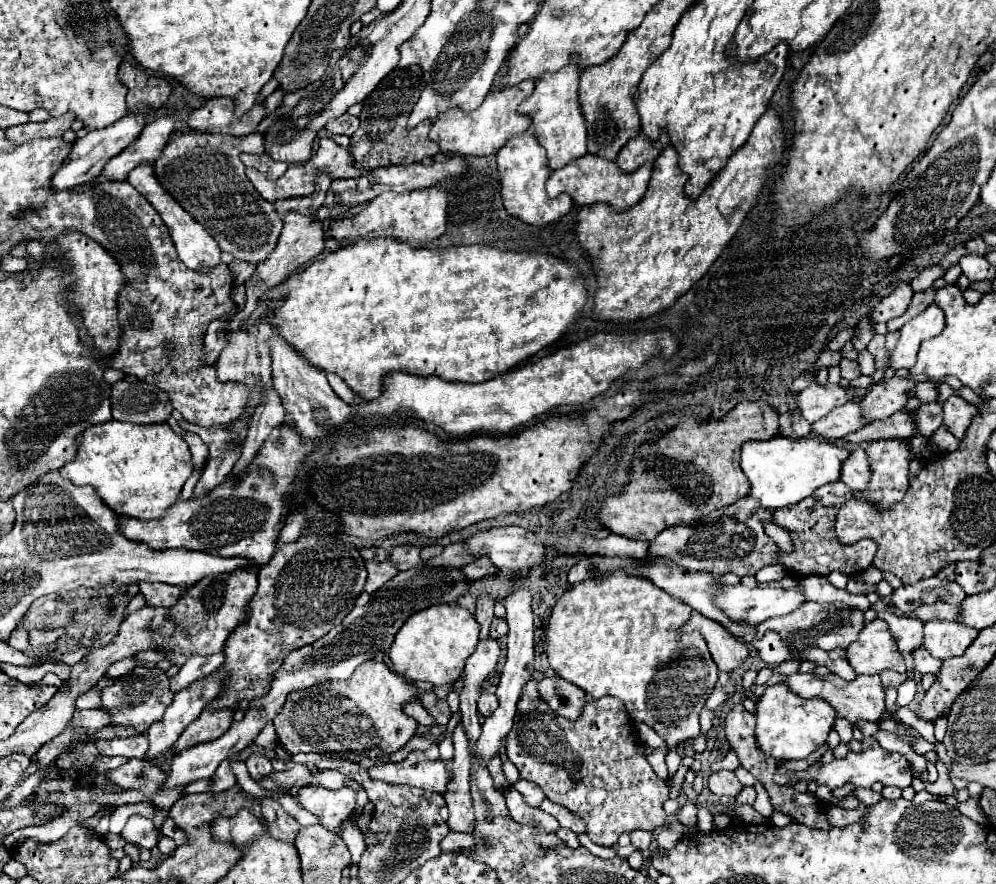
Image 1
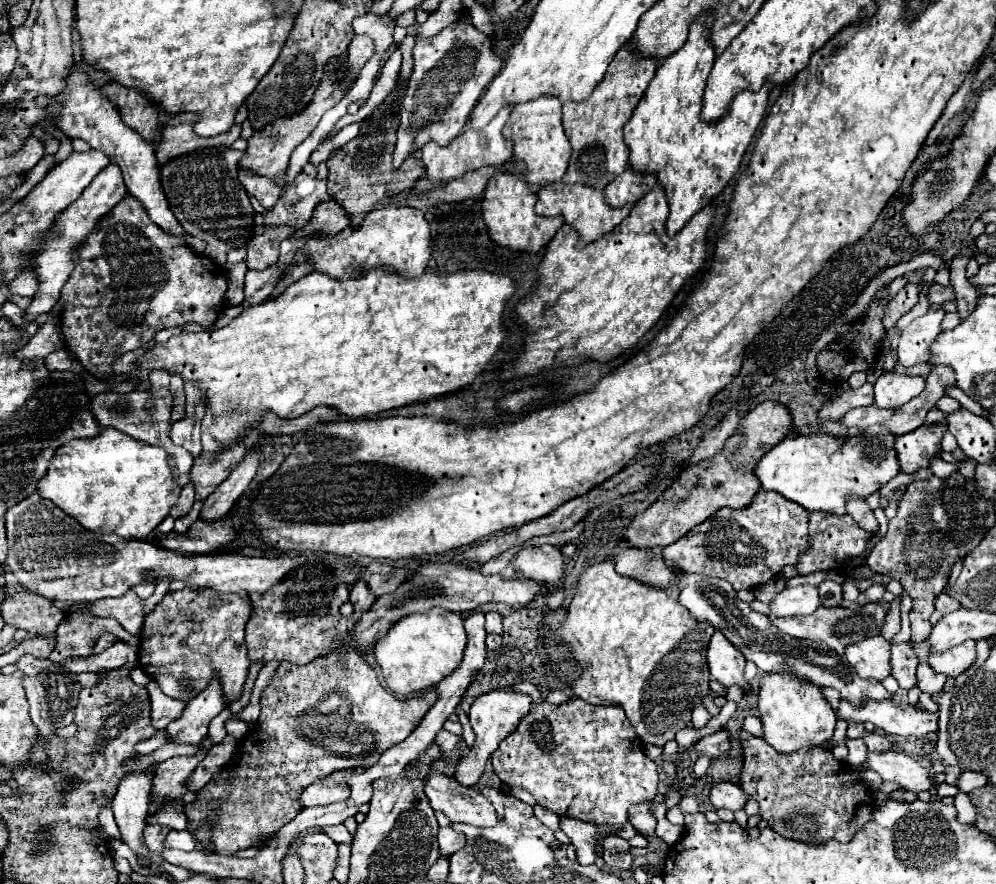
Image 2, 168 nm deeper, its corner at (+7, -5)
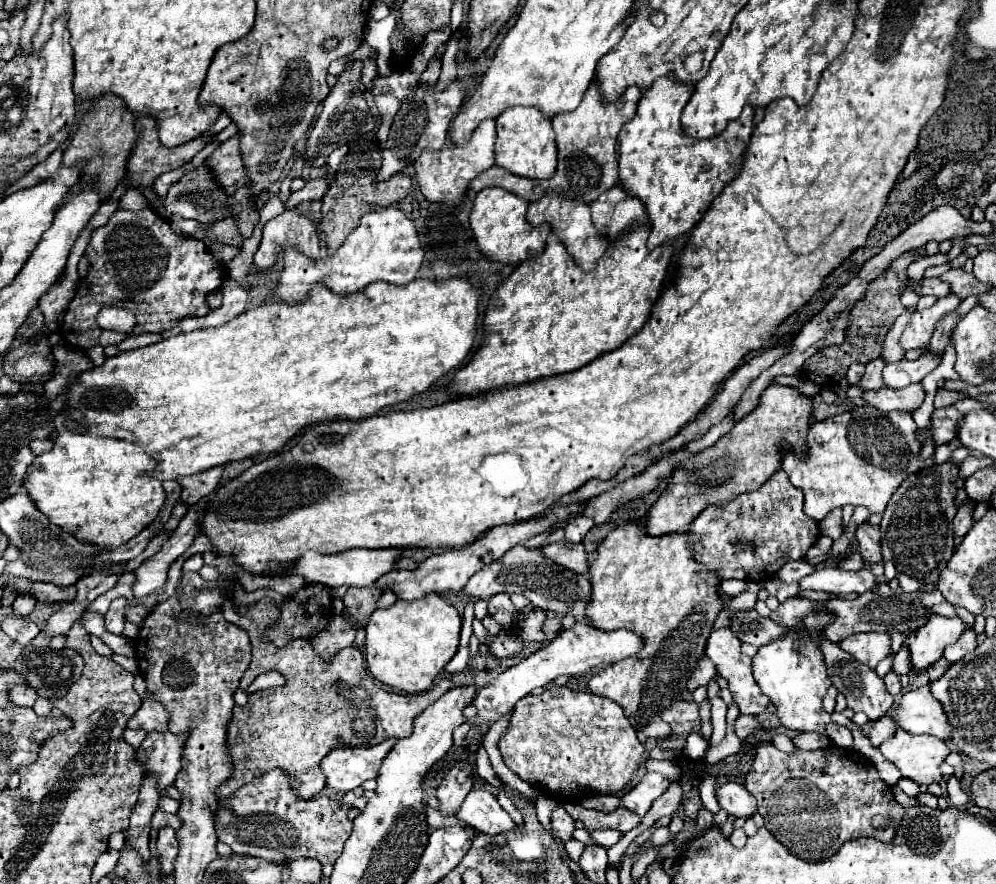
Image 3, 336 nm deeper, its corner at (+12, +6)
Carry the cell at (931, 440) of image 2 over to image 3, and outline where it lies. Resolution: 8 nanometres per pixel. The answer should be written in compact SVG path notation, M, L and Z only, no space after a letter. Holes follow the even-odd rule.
M939 408L931 414L931 424L927 428L917 430L917 440L925 444L927 438L933 440L935 446L949 444L955 438L955 420L959 418L961 412L955 408Z

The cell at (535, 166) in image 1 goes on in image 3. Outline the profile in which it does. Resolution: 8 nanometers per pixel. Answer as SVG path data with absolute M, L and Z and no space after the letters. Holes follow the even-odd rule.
M483 188L473 202L473 212L469 216L473 236L479 244L479 250L497 262L505 264L519 264L523 260L529 260L529 256L535 256L543 250L543 244L547 240L547 234L551 232L551 226L547 222L539 226L531 226L525 218L529 202L521 196L515 196L513 192L505 188Z

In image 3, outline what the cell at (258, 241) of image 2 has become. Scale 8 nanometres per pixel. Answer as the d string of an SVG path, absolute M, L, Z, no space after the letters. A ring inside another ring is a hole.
M229 216L227 220L221 220L219 224L213 224L209 226L209 238L205 238L207 242L211 242L211 228L213 228L213 234L215 234L215 240L221 242L221 244L233 244L237 248L243 246L243 236L237 232L237 220L233 216Z

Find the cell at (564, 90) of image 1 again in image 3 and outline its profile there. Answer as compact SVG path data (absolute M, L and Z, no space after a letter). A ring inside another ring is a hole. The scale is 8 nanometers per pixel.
M511 106L497 118L497 144L495 144L497 164L505 170L525 176L525 178L551 178L557 168L557 144L555 132L551 128L551 118L547 118L535 106Z

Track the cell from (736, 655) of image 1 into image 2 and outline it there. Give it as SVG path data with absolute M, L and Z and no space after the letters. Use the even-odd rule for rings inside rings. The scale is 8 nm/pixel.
M716 631L708 645L708 667L712 679L716 679L724 687L736 685L744 693L750 693L752 687L744 679L744 665L744 655L732 643L728 643L728 639L720 631Z

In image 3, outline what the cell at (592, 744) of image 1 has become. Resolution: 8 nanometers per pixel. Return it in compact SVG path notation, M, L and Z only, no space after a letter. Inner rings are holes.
M549 686L541 696L525 696L515 706L509 726L499 740L505 764L531 786L547 792L559 802L581 804L587 794L617 794L637 774L645 760L645 746L637 740L623 708L605 696L591 692L573 692L569 688Z

